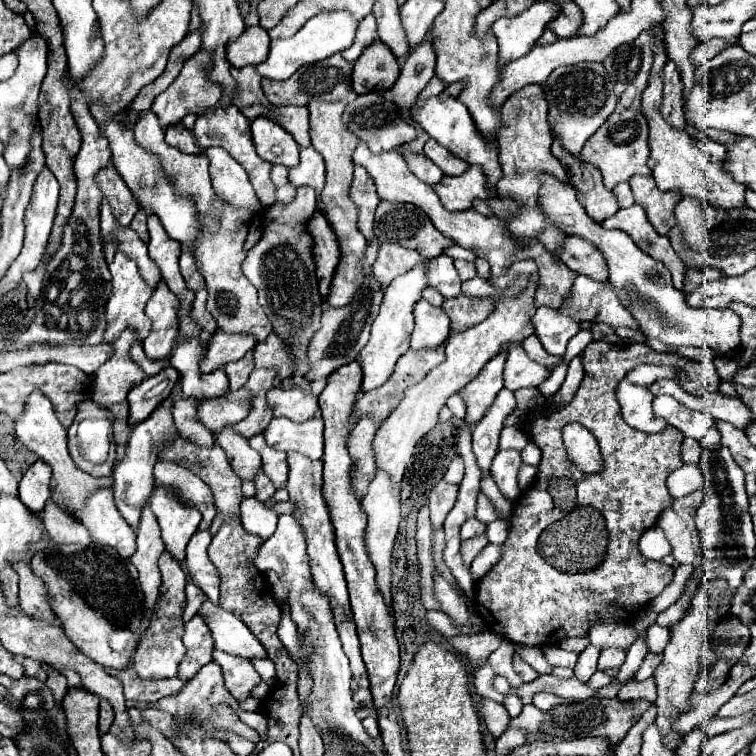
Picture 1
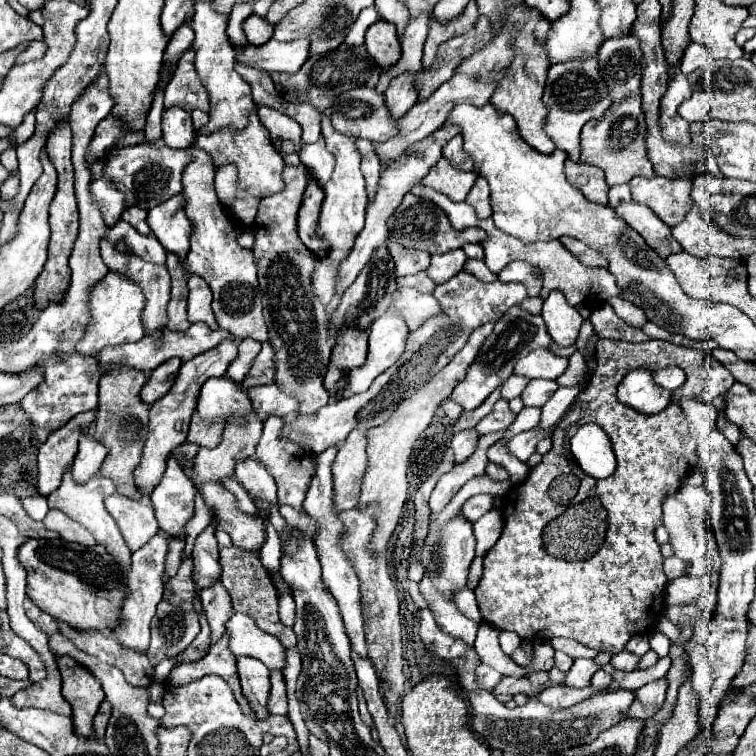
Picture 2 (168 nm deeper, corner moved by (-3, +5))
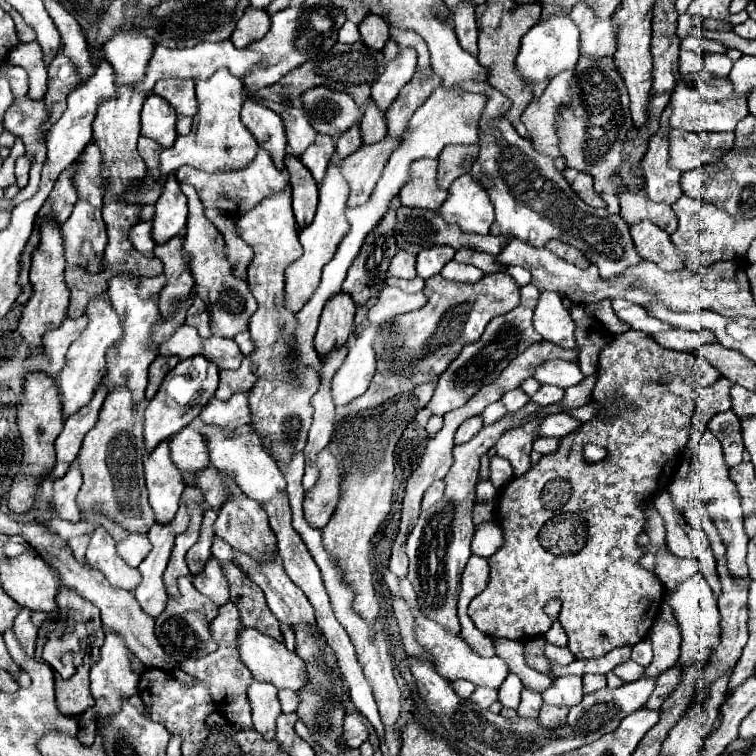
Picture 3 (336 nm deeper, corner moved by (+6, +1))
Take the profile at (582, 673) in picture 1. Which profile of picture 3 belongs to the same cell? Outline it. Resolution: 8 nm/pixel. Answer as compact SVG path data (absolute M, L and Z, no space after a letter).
M565 675L553 679L553 685L543 691L543 701L551 705L573 707L583 699L583 681L579 675Z

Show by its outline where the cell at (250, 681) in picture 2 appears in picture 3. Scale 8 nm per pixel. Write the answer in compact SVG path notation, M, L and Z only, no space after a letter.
M253 679L247 689L247 697L253 711L253 727L267 739L275 739L275 721L281 715L277 687Z

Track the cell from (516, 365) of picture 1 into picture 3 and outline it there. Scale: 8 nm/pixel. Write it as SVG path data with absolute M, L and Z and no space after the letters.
M553 359L537 365L533 377L543 385L547 383L547 385L557 385L561 389L567 389L571 385L577 385L583 379L583 373L577 363Z

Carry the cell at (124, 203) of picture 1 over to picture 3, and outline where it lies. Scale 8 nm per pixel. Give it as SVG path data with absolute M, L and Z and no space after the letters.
M79 199L73 207L71 217L61 225L63 237L65 237L65 259L69 265L77 265L79 247L83 239L89 239L93 245L95 255L103 255L103 249L107 245L107 233L105 223L101 219L101 209L95 209L89 205L89 201Z

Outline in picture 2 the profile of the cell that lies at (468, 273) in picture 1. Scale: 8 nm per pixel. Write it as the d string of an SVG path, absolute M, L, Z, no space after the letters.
M460 271L446 283L438 285L433 295L440 301L442 313L438 317L426 319L416 331L408 333L402 357L390 369L380 373L368 391L328 403L318 411L318 415L300 415L290 419L284 427L284 435L292 441L298 441L308 453L316 455L330 445L342 443L352 429L370 429L382 425L392 415L402 397L426 385L466 345L474 329L488 321L498 321L502 313L528 297L524 283L503 283L499 280L484 283L466 271Z

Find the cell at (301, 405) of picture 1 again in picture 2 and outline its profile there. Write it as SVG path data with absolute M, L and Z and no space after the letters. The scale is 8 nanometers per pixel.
M276 385L252 387L246 393L254 405L254 411L258 413L258 417L262 417L262 421L266 421L272 415L290 419L298 411L298 401L294 397L282 393Z

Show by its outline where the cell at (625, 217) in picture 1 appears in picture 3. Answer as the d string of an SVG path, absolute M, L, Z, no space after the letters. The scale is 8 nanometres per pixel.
M639 221L631 225L631 237L635 241L637 253L643 259L657 263L665 271L677 271L683 267L683 261L677 255L677 249L671 245L669 235L655 223Z

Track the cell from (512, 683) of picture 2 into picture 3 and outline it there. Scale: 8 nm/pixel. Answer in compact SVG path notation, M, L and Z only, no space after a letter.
M477 687L475 693L471 695L471 701L475 701L479 707L487 709L491 703L497 701L497 689L481 689L481 687Z

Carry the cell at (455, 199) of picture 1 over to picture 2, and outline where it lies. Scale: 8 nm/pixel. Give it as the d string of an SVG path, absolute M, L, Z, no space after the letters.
M442 157L430 169L430 173L422 179L422 185L430 187L430 189L436 189L438 193L444 193L452 201L464 201L468 191L472 189L474 181L476 181L476 177L478 177L476 171L470 171L470 173L458 171L450 165L448 159Z

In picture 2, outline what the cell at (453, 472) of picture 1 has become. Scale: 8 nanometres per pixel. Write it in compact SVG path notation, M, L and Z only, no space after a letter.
M466 429L466 431L456 433L454 439L452 439L452 451L454 451L456 463L466 461L474 453L476 445L478 445L478 433L476 433L476 429Z

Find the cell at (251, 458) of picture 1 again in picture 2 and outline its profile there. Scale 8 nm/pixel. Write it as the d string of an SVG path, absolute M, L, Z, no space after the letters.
M246 459L236 465L236 481L248 491L264 513L270 513L270 507L278 505L274 477L256 459Z

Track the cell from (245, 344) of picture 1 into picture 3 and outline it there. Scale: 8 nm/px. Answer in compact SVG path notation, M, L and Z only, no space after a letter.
M205 357L179 361L179 365L169 371L157 395L147 403L145 409L145 453L151 453L159 443L171 439L199 415L199 411L214 396L219 383L219 371L219 367L212 361L207 361Z

